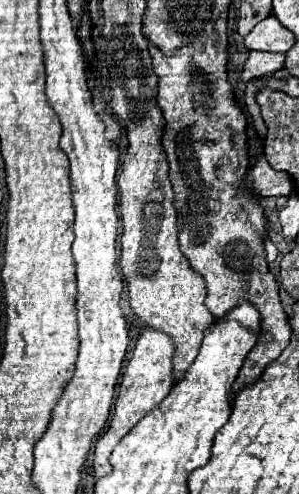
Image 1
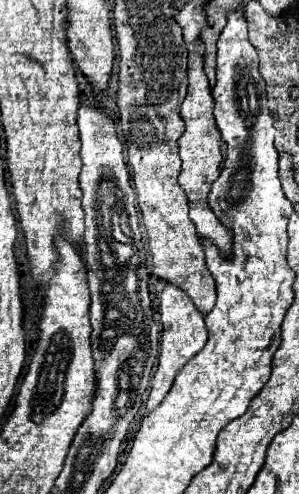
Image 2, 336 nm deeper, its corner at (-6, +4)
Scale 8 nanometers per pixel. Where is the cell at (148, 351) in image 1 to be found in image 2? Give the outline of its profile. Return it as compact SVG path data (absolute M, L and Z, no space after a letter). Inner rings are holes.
M166 283L162 295L160 295L160 315L162 315L162 343L160 343L160 361L158 361L158 369L152 377L152 389L150 389L150 397L146 403L146 413L154 411L166 397L166 393L170 391L176 373L190 361L192 355L196 355L208 339L208 331L204 325L204 315L196 309L196 305L192 303L192 299L176 285Z

